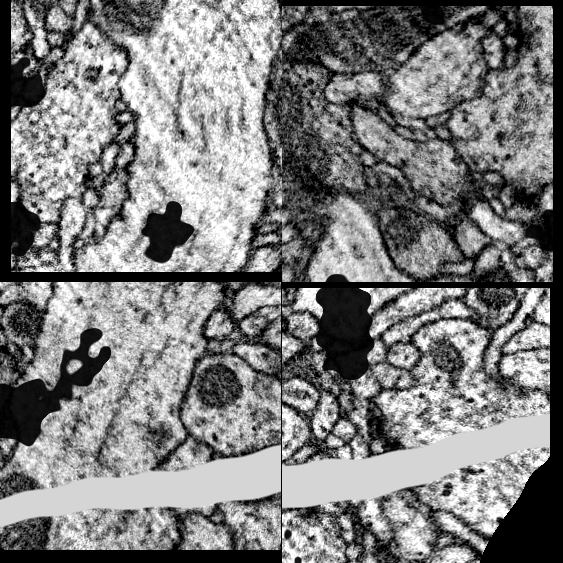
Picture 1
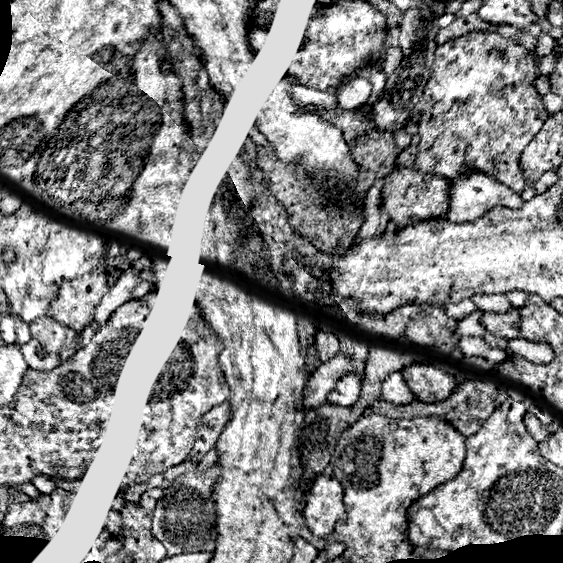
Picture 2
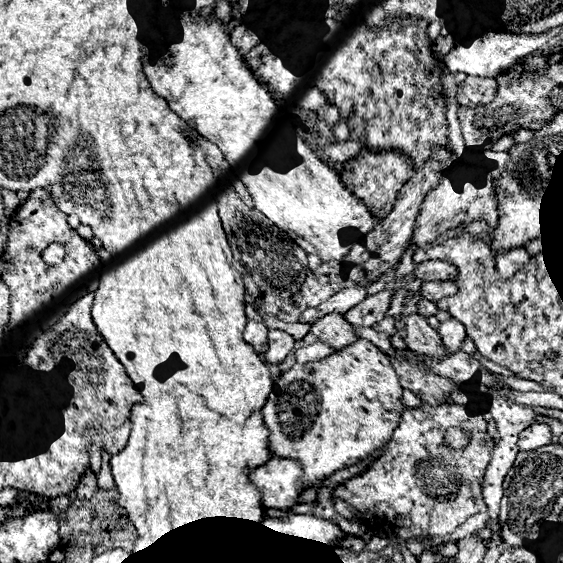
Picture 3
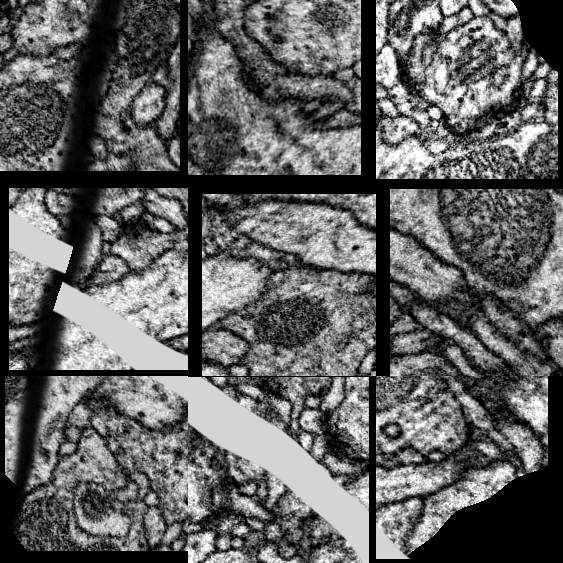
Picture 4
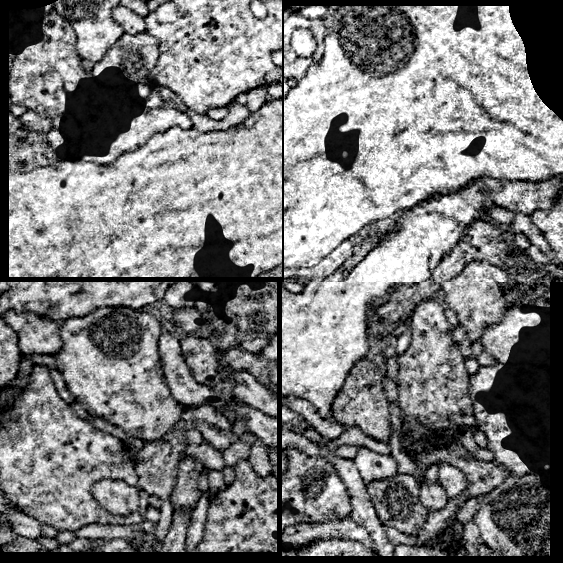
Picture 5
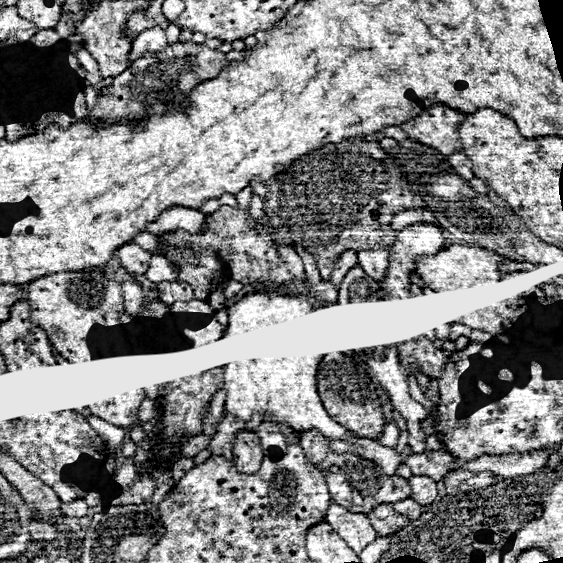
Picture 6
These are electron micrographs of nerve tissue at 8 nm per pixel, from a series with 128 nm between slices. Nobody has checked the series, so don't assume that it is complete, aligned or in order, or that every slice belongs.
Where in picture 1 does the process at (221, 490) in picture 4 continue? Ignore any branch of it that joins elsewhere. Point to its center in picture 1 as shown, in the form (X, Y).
(435, 172)

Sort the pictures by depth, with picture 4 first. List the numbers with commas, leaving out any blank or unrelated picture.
4, 2, 3, 5, 1, 6

